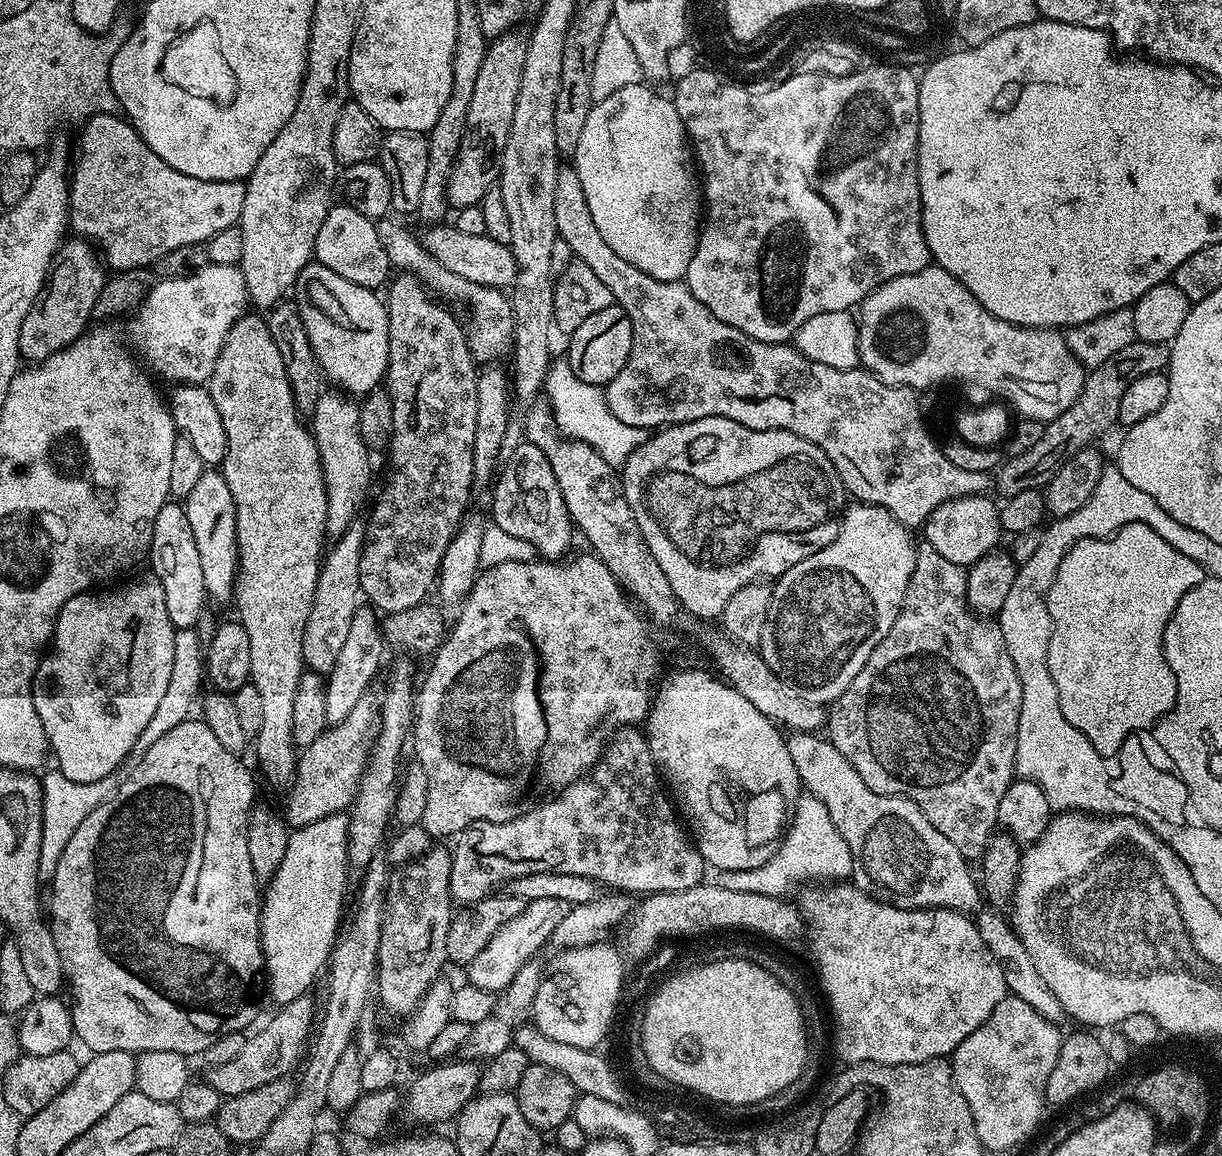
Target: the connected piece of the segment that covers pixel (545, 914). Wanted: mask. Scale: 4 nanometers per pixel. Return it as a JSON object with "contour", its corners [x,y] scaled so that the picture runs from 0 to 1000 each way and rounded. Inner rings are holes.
{"contour":[[[440,777],[433,779],[429,783],[427,791],[424,794],[419,794],[398,815],[398,819],[381,836],[382,850],[391,853],[391,856],[398,856],[403,860],[408,860],[412,855],[417,853],[424,839],[427,838],[429,833],[435,831],[439,827],[438,824],[442,819],[448,817],[453,804],[458,800],[460,794],[465,789],[466,783],[455,777]]]}

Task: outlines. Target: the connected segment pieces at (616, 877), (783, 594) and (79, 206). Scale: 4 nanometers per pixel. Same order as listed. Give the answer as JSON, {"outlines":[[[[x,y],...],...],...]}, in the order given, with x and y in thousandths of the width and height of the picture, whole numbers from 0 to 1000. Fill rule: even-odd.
{"outlines":[[[[514,628],[510,631],[505,632],[500,638],[499,643],[495,646],[492,655],[484,662],[483,667],[475,671],[474,675],[469,676],[461,683],[459,689],[455,689],[453,692],[448,692],[446,696],[442,696],[439,699],[426,702],[420,709],[415,709],[408,713],[408,711],[394,711],[385,713],[379,720],[372,724],[372,729],[373,734],[369,734],[370,752],[368,753],[368,773],[371,779],[376,784],[385,784],[391,781],[392,779],[398,775],[403,774],[406,764],[415,763],[423,758],[434,757],[435,754],[459,754],[460,756],[471,756],[485,759],[489,766],[495,766],[501,770],[507,770],[508,772],[533,773],[534,772],[557,772],[565,770],[568,766],[574,764],[577,760],[578,748],[573,740],[573,736],[570,734],[569,729],[565,726],[564,721],[556,717],[556,713],[553,710],[553,702],[550,700],[551,693],[542,677],[541,669],[538,667],[534,650],[530,644],[530,638],[526,632],[523,633],[523,629]]],[[[695,435],[687,448],[687,458],[682,469],[679,469],[679,472],[669,476],[669,479],[663,479],[660,483],[656,483],[656,486],[646,490],[646,493],[643,493],[631,506],[630,531],[627,531],[627,542],[624,542],[620,566],[630,576],[630,580],[637,582],[642,587],[642,592],[646,592],[650,598],[654,599],[655,602],[662,606],[664,609],[678,611],[682,606],[685,606],[692,597],[692,593],[696,593],[696,590],[699,590],[699,583],[702,583],[702,580],[705,580],[705,576],[709,576],[709,569],[712,569],[715,559],[718,559],[718,555],[722,555],[722,552],[725,552],[725,548],[728,548],[728,542],[732,542],[732,535],[735,535],[735,528],[740,520],[745,497],[748,497],[750,468],[746,467],[746,464],[747,461],[744,457],[738,452],[735,452],[725,440],[719,439],[717,436]]],[[[88,95],[73,100],[75,101],[70,106],[65,122],[61,125],[61,138],[57,142],[56,193],[63,205],[81,215],[89,233],[102,235],[127,229],[128,224],[136,220],[136,216],[167,211],[173,208],[175,202],[196,195],[198,178],[201,178],[200,157],[169,157],[165,154],[155,154],[155,151],[149,151],[149,147],[142,147],[142,144],[133,140],[104,103],[91,100]]]]}

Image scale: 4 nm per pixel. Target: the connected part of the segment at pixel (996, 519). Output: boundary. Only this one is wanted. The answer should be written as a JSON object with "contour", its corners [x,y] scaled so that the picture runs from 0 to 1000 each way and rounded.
{"contour":[[[803,427],[771,434],[771,438],[768,438],[768,441],[764,441],[764,445],[761,445],[759,451],[755,454],[755,466],[777,486],[790,490],[800,488],[809,478],[816,477],[818,471],[815,470],[820,465],[818,440],[816,433],[812,433],[810,430]]]}

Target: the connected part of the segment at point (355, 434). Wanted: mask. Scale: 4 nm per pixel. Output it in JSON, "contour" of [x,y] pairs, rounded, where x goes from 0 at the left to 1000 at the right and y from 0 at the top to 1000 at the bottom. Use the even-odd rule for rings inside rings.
{"contour":[[[275,337],[271,338],[266,338],[260,344],[260,351],[254,358],[254,373],[260,386],[260,396],[267,420],[268,463],[274,465],[279,464],[288,454],[289,450],[295,446],[295,439],[297,438],[298,432],[301,429],[301,421],[304,419],[305,395],[300,382],[296,382],[296,375],[293,372],[294,352],[284,342]]]}

